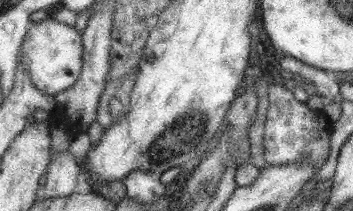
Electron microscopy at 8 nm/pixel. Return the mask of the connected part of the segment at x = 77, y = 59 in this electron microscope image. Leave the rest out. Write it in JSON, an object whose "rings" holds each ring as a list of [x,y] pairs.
{"rings":[[[50,18],[30,23],[26,36],[19,46],[17,61],[28,73],[30,83],[41,93],[55,95],[76,82],[82,66],[82,39],[73,26],[58,23]]]}

